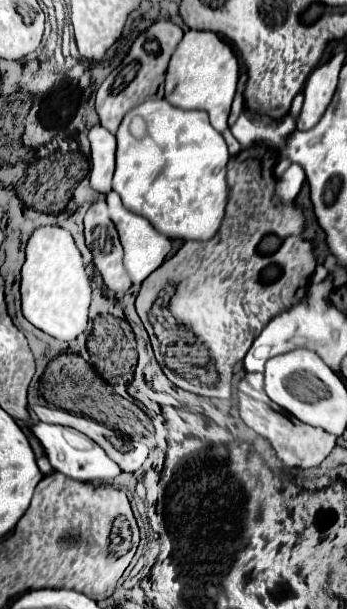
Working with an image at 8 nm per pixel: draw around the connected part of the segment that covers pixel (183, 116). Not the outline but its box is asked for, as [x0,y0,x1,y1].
[113,100,229,238]

